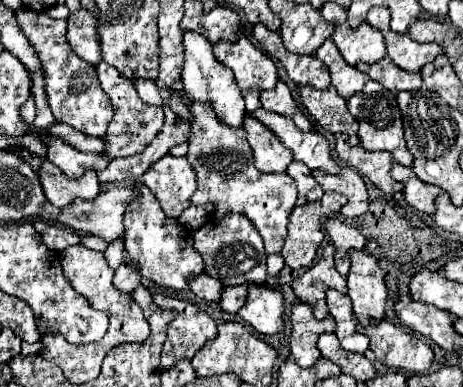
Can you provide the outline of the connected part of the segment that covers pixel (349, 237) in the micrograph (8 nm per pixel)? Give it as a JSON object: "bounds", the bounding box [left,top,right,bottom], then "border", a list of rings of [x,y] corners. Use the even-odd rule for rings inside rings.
{"bounds":[324,218,366,276],"border":[[[328,218],[326,224],[324,224],[328,236],[330,236],[330,242],[334,244],[336,248],[336,254],[334,254],[334,264],[336,264],[336,270],[346,276],[348,268],[350,268],[350,260],[348,260],[348,250],[362,250],[364,244],[366,244],[366,238],[358,232],[358,228],[338,220],[338,218]]]}

